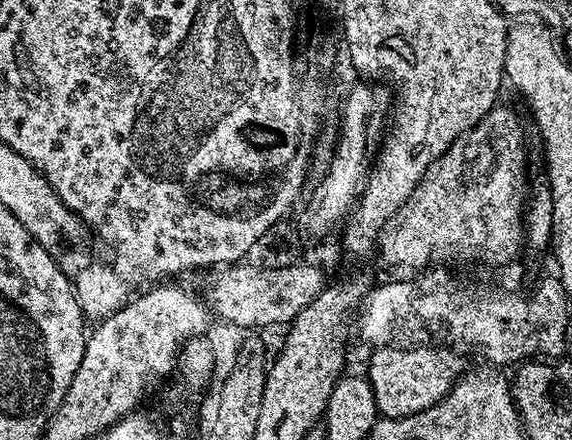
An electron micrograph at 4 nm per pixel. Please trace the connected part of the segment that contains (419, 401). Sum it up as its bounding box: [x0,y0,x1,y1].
[368,345,463,419]

